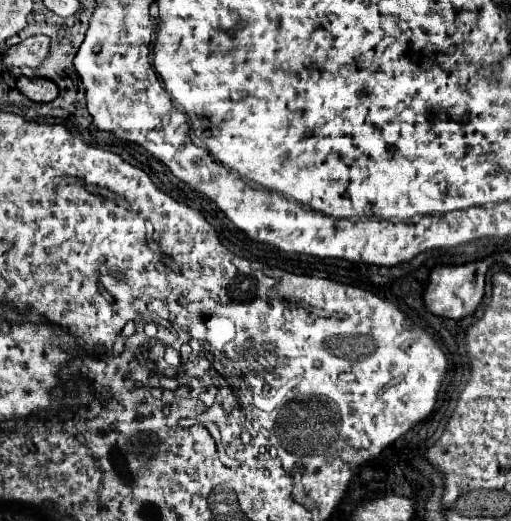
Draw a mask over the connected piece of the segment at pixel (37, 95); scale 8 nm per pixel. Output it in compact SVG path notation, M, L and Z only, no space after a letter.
M18 77L16 87L36 103L50 103L58 95L58 87L44 77Z

